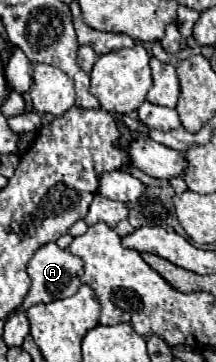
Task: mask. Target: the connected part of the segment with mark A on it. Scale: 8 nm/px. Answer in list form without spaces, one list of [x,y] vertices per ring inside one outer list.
[[[47,243],[35,251],[27,265],[27,275],[31,277],[31,289],[23,301],[23,309],[29,309],[37,303],[51,303],[57,299],[65,299],[77,293],[81,281],[79,277],[83,275],[83,263],[79,257],[71,255],[67,249],[59,249],[55,243]]]

